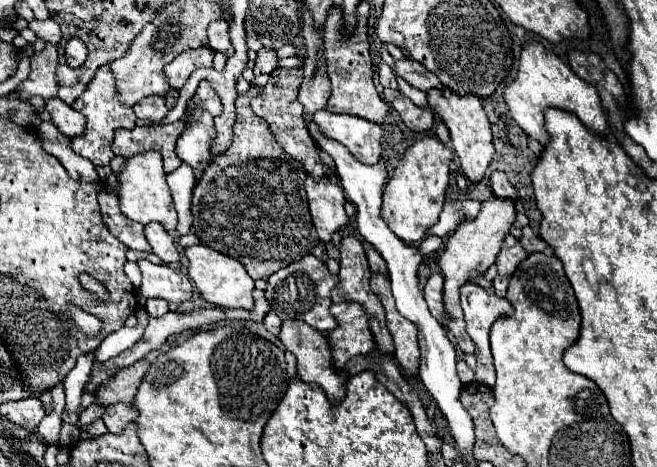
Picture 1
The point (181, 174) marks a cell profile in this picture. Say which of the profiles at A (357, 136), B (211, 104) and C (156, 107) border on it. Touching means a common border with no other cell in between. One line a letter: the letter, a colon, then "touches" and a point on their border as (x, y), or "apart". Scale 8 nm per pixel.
A: apart
B: apart
C: apart

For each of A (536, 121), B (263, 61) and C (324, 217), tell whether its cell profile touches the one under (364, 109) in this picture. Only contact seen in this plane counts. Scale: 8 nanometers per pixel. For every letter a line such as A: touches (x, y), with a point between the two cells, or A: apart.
A: apart
B: apart
C: apart

